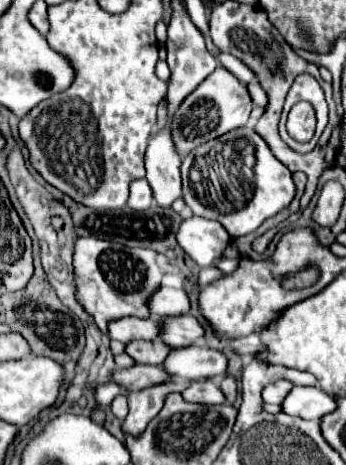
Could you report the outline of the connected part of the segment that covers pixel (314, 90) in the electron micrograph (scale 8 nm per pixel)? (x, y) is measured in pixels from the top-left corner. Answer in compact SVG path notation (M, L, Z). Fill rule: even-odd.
M299 75L290 88L285 100L283 111L280 118L280 137L284 139L286 145L290 145L298 153L308 153L316 147L321 134L328 123L328 106L324 92L317 80L309 75ZM300 101L310 102L316 112L317 125L315 134L308 143L298 143L294 141L286 130L286 121L291 108Z

